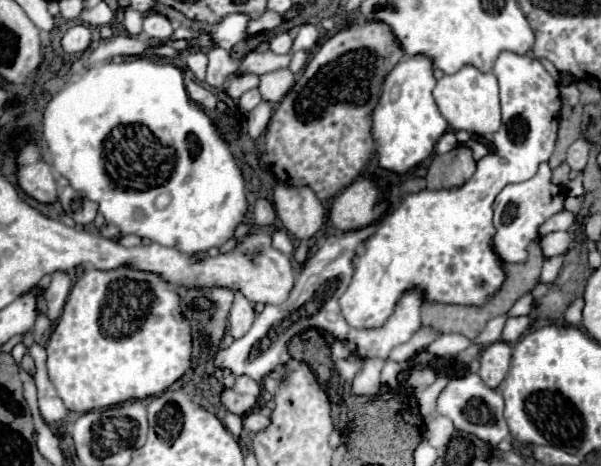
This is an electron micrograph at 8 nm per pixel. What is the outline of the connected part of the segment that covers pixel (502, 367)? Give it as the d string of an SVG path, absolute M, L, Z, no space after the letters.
M504 341L492 343L490 347L484 349L480 355L480 377L482 381L496 389L508 375L510 369L510 359L512 359L512 347Z

